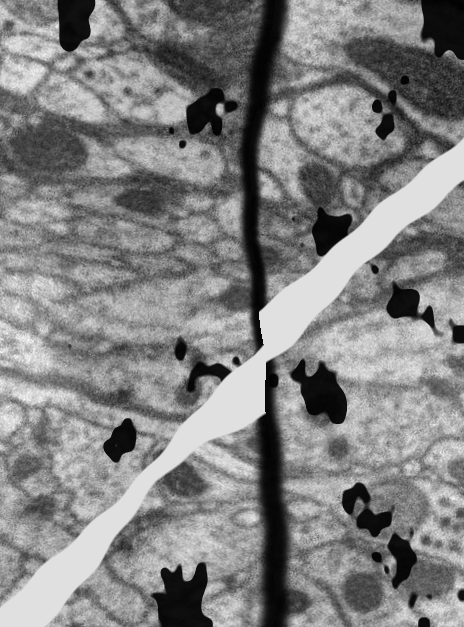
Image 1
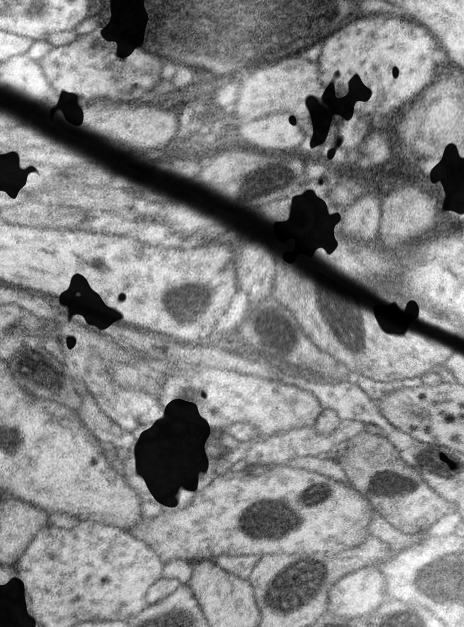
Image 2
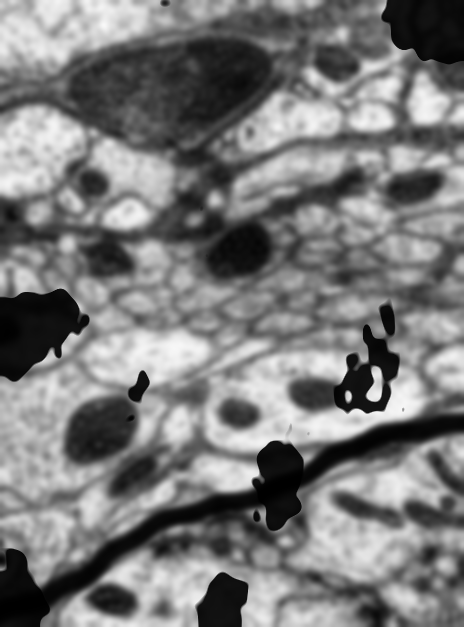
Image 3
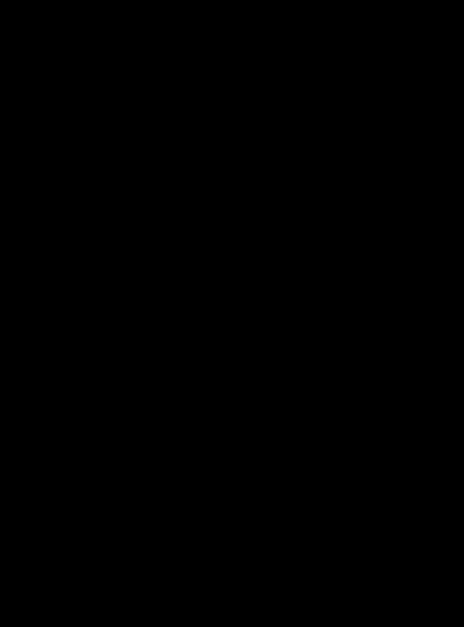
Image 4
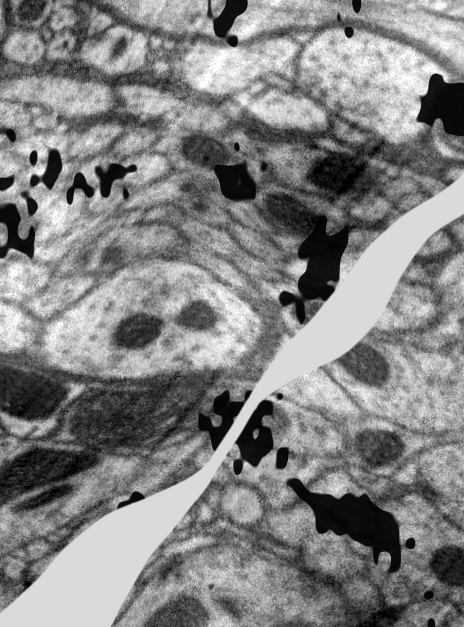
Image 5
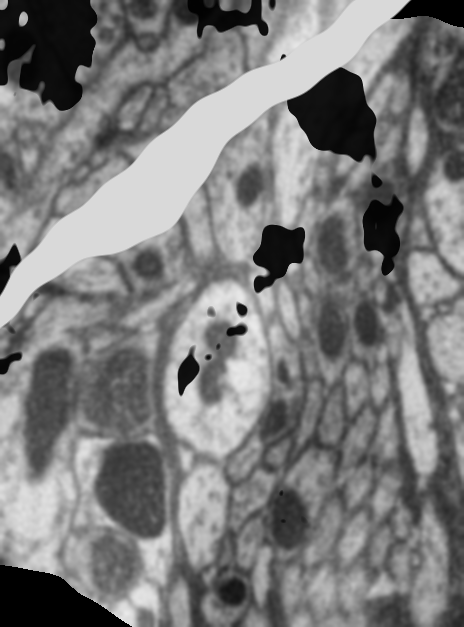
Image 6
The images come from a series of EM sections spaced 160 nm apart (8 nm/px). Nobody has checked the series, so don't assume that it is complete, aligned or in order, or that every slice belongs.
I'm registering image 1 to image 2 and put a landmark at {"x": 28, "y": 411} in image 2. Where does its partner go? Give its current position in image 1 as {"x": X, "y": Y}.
{"x": 15, "y": 494}

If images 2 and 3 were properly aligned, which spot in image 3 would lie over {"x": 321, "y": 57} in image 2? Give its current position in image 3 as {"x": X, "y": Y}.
{"x": 87, "y": 138}

